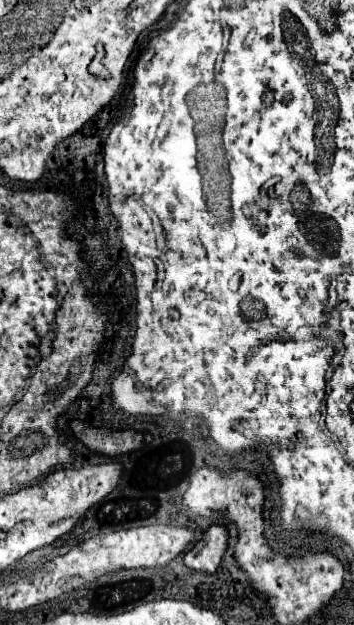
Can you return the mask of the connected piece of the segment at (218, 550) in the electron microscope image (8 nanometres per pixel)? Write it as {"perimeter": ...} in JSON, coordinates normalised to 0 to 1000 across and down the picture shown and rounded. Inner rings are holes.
{"perimeter":[[[596,838],[573,861],[523,886],[523,906],[540,912],[568,912],[585,918],[602,918],[613,906],[624,902],[624,893],[641,880],[647,851],[630,838]]]}

